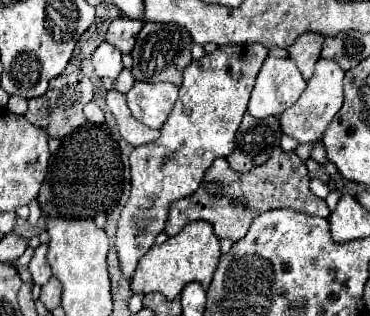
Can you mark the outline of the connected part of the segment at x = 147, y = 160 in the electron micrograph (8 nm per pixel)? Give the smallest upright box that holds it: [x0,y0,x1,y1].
[115,44,267,280]

